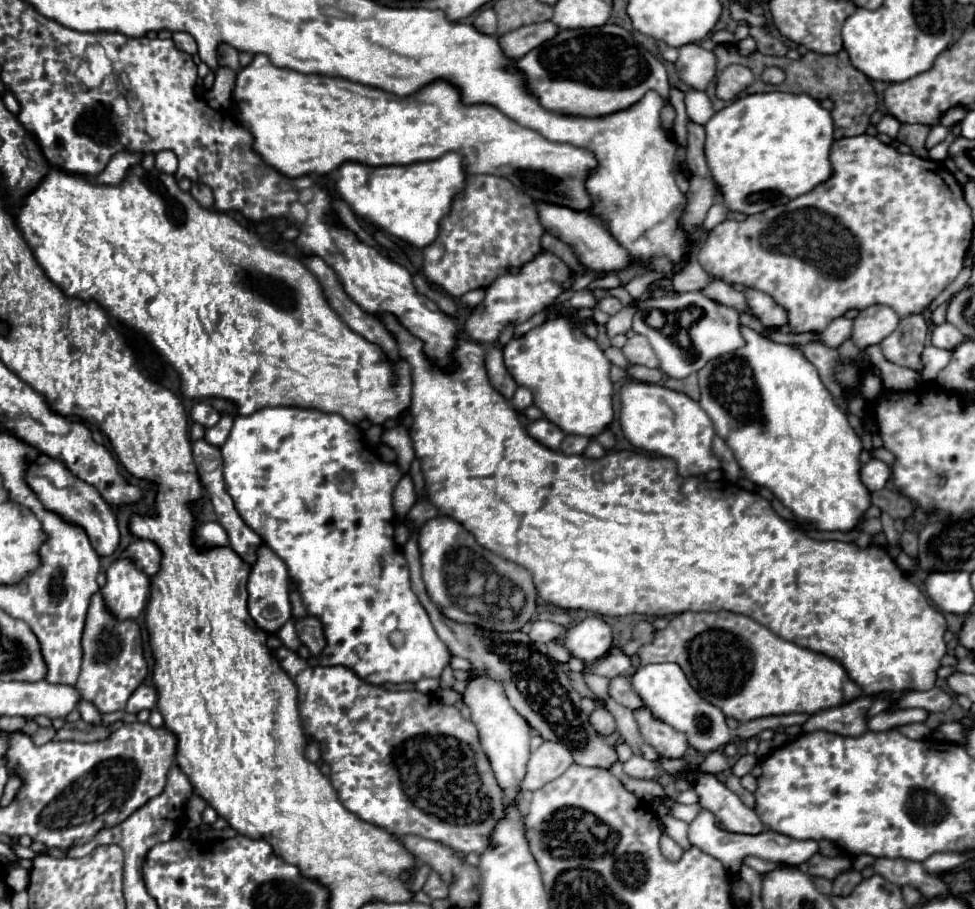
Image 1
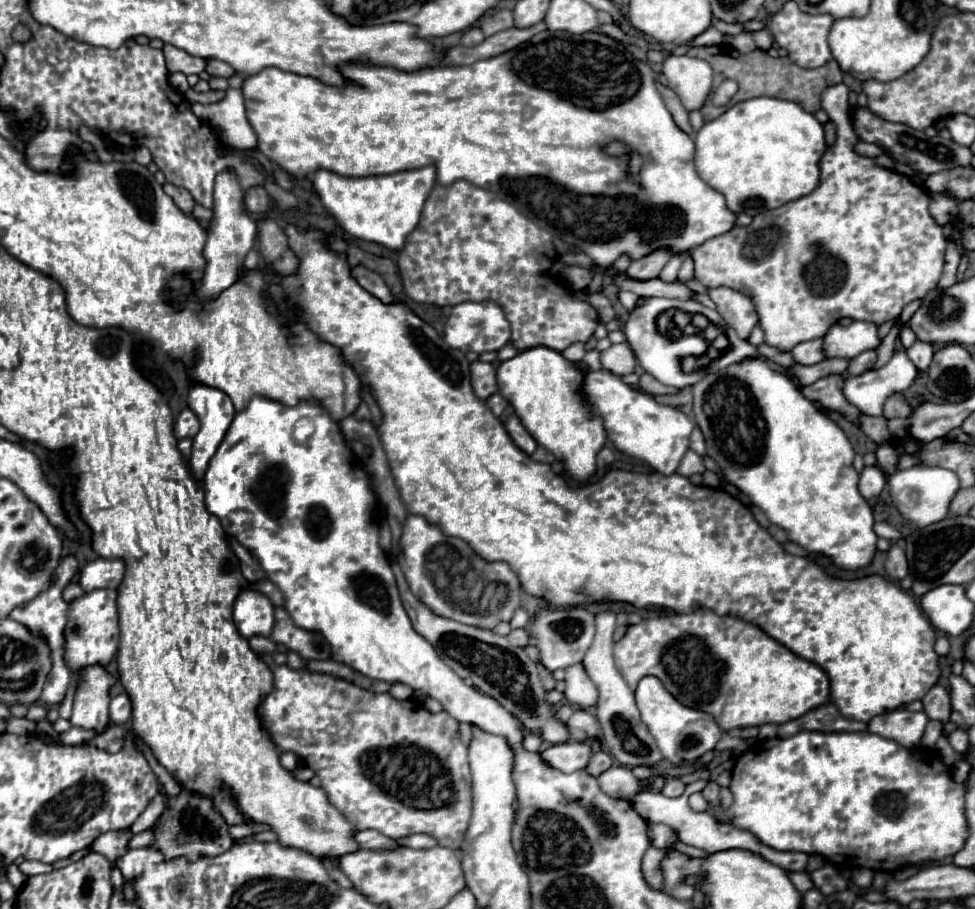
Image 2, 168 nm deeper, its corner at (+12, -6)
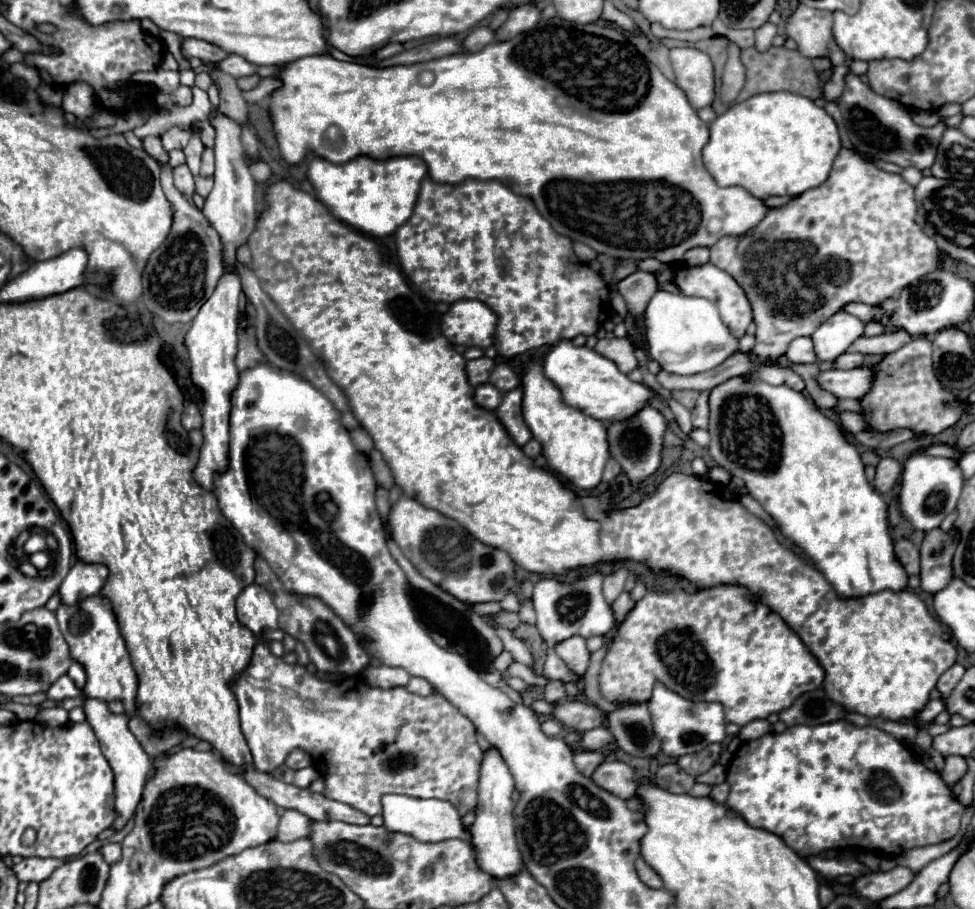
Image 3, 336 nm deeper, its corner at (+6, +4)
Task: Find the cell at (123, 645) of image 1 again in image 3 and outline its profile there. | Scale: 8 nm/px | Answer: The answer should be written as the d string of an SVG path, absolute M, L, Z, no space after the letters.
M86 699L84 705L84 713L88 723L92 725L102 753L108 761L108 765L112 765L112 773L114 773L114 811L116 811L116 821L110 825L110 829L120 831L126 827L126 823L132 819L134 809L140 801L142 795L142 787L146 781L146 775L150 773L152 761L148 757L148 753L144 753L142 745L138 743L138 739L130 733L128 729L128 717L126 715L114 715L108 711L108 703L98 701L98 699Z

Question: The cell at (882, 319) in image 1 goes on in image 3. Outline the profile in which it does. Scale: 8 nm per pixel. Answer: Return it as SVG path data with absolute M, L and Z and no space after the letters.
M846 311L834 313L816 333L810 335L814 343L814 353L818 361L834 361L840 353L844 353L864 331L864 321Z

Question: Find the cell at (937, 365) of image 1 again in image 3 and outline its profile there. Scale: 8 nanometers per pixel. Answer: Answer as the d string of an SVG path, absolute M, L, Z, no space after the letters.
M860 367L860 369L850 369L850 371L824 371L816 379L818 385L832 393L838 399L858 399L868 393L870 383L872 383L872 371L870 367Z

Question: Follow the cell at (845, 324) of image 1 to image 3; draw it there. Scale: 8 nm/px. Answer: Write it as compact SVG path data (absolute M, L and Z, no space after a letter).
M798 337L790 343L788 351L786 351L786 359L788 363L816 363L816 355L814 355L814 347L812 341L808 337Z

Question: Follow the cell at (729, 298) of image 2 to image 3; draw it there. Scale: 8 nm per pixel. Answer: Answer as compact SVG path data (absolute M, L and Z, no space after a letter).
M706 263L700 267L684 267L684 269L682 269L682 265L674 265L672 267L672 283L678 287L680 295L704 297L704 299L716 303L724 325L730 329L730 333L734 337L740 339L746 333L746 327L752 323L752 307L750 307L744 291L740 289L740 285L734 281L732 275L724 273L722 269L714 267L712 263Z

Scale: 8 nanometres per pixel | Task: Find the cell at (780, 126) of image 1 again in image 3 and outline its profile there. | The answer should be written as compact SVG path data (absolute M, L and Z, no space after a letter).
M776 91L754 95L730 107L724 115L718 115L710 123L710 141L704 147L702 157L708 173L720 187L740 185L748 189L752 195L768 199L772 195L800 195L808 189L820 187L828 179L832 161L840 153L840 149L842 143L838 127L822 107L818 107L808 97L794 95L788 91Z

